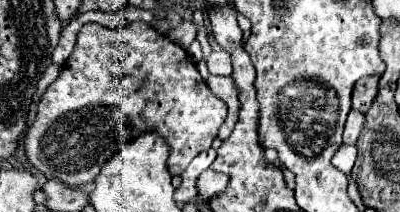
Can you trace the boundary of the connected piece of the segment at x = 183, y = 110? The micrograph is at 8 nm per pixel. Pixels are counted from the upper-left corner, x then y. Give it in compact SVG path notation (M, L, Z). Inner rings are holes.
M133 21L119 29L107 29L97 23L85 23L77 33L77 45L71 57L37 105L35 123L25 137L25 153L31 165L47 177L57 177L69 185L91 185L103 163L127 141L145 131L157 131L171 147L169 171L181 175L197 153L211 149L225 115L225 101L209 91L189 53L169 37L157 33L151 25Z

